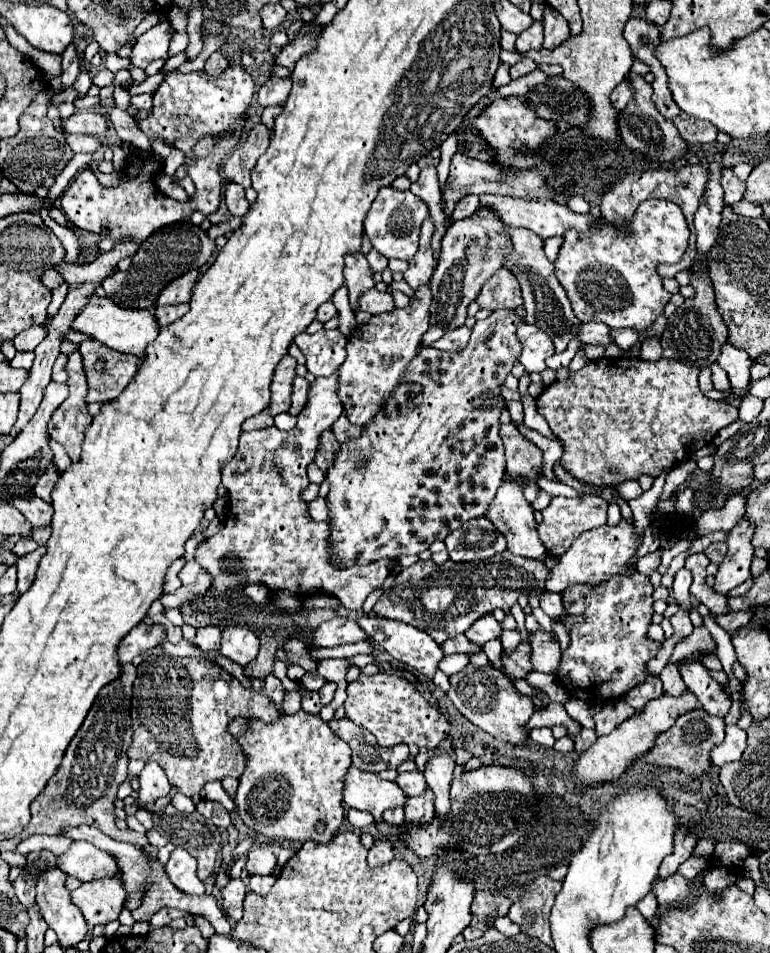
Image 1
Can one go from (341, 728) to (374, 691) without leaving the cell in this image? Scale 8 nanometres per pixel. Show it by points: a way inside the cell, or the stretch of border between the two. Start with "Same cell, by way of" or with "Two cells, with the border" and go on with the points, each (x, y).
Two cells, with the border (345, 718), (369, 730), (371, 734), (375, 735), (377, 744), (383, 748), (390, 748), (397, 744), (409, 745)

